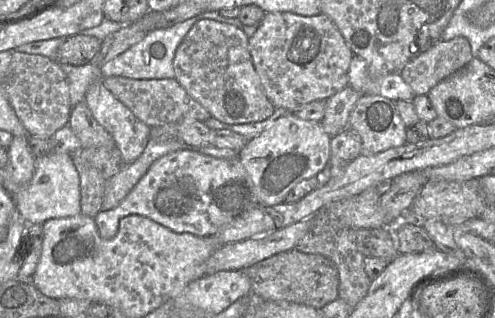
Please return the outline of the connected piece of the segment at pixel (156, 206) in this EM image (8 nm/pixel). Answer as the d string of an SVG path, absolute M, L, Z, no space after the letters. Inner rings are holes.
M178 150L155 160L116 207L107 211L99 211L94 220L103 239L113 238L118 232L121 219L129 215L147 217L175 233L214 236L224 226L244 216L250 208L268 208L268 205L261 204L253 196L248 185L245 168L238 157L221 159L191 150Z

